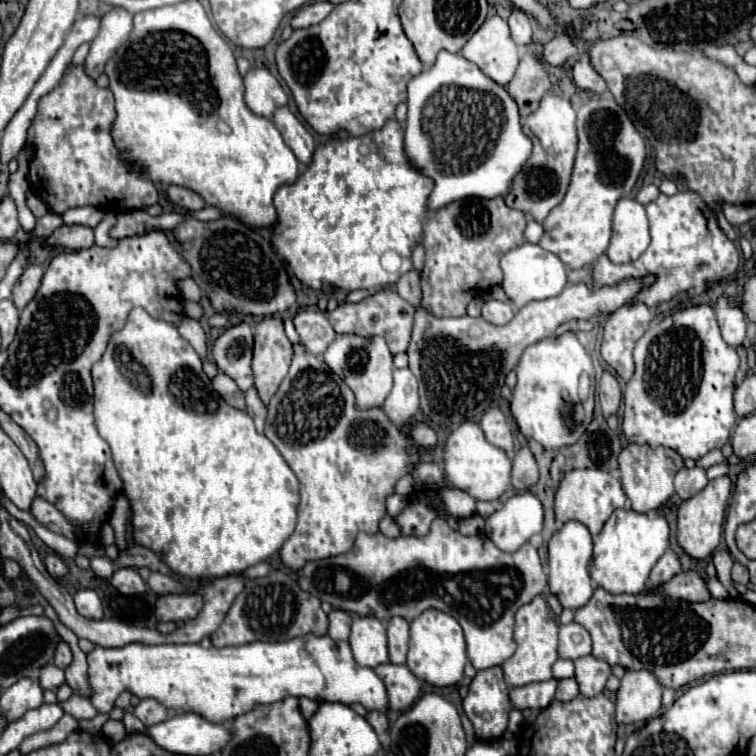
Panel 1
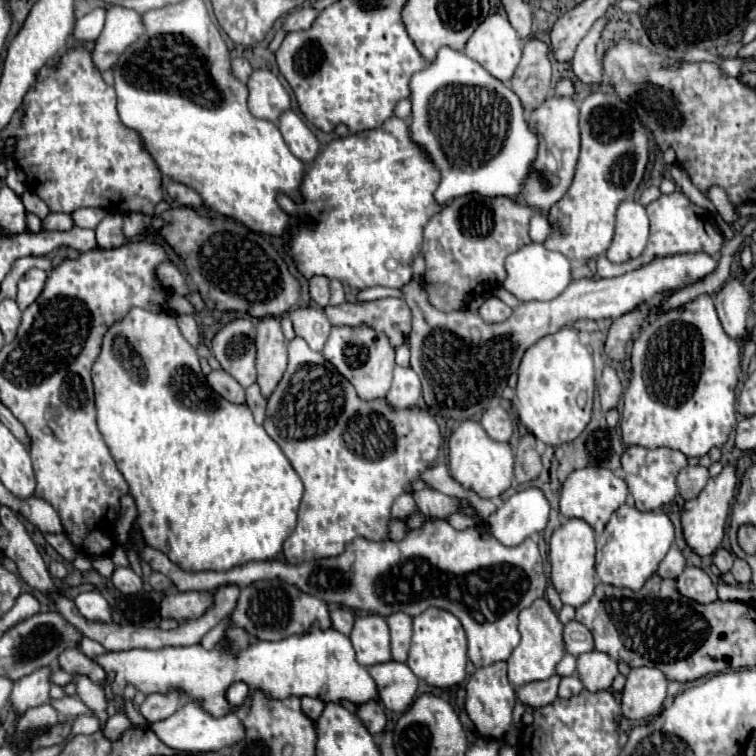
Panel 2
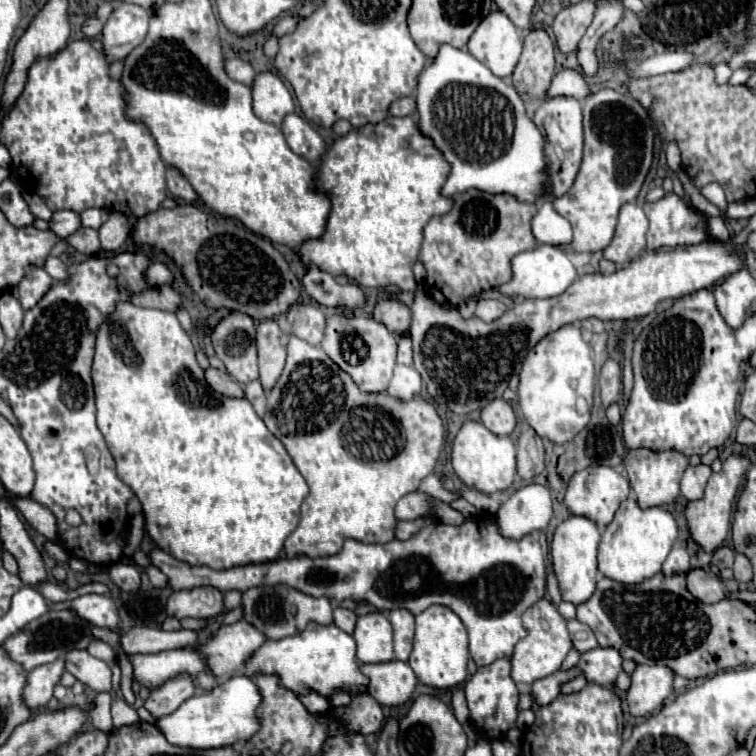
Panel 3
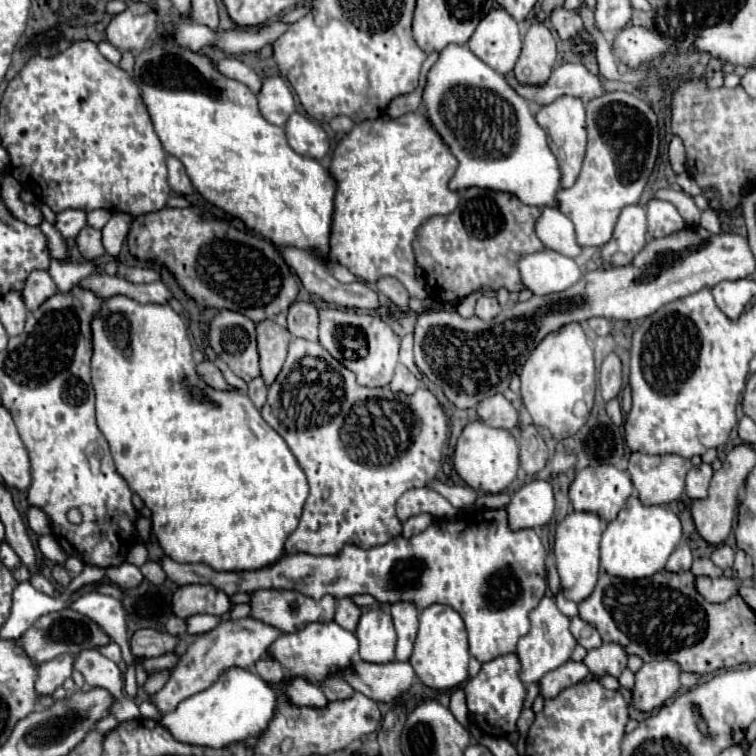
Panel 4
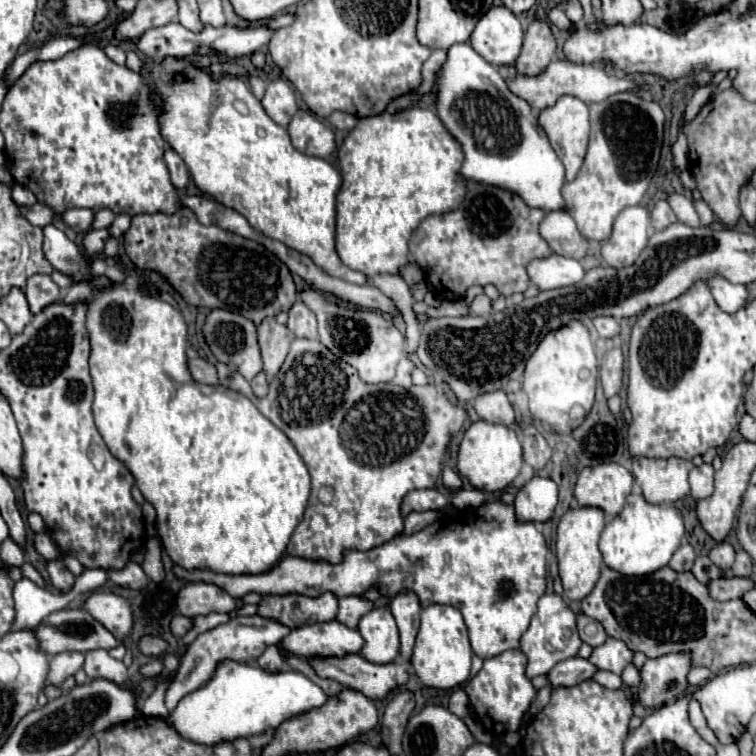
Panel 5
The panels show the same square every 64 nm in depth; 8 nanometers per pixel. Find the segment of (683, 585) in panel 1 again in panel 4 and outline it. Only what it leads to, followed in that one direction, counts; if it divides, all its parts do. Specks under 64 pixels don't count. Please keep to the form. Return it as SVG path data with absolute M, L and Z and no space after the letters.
M696 576L694 588L704 600L708 602L724 602L730 596L738 594L738 582L734 578L708 578L708 576Z

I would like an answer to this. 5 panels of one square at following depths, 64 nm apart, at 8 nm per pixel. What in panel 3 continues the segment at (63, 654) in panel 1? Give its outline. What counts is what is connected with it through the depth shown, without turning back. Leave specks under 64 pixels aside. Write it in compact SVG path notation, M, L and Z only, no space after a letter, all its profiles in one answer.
M86 650L68 652L64 656L64 666L76 680L90 686L92 690L110 690L110 664L90 656Z

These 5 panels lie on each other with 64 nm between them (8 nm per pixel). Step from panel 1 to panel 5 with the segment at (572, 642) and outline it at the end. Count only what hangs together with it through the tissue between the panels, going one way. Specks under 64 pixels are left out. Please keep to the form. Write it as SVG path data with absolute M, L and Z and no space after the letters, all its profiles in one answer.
M578 614L578 634L580 634L580 640L590 644L592 648L604 644L604 640L606 640L606 632L604 632L604 628L600 628L600 622L596 622L584 614Z

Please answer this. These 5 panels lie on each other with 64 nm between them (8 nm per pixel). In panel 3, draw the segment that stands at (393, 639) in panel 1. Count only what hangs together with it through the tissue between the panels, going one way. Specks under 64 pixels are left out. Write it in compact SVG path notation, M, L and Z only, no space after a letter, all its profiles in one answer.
M404 610L390 612L388 616L394 628L394 658L406 662L412 652L412 638L414 638L414 616Z

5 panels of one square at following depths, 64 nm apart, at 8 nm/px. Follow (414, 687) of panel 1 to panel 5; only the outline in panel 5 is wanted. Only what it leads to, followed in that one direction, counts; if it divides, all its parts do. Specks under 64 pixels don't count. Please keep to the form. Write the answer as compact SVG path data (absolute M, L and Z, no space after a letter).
M348 654L344 658L312 658L308 662L320 678L332 678L352 690L362 692L372 700L384 700L392 690L396 690L398 686L404 686L410 678L410 664L398 664L398 662L372 664L364 660L360 654Z

